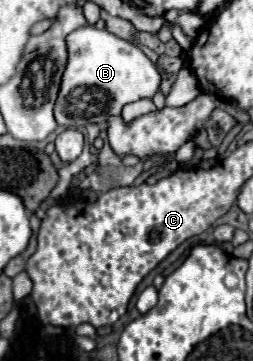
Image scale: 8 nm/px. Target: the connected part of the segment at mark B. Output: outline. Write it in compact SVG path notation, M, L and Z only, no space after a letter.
M92 25L68 35L68 65L56 99L56 121L62 127L108 127L108 119L122 113L122 107L140 99L152 99L162 85L162 73L150 57L132 41Z

